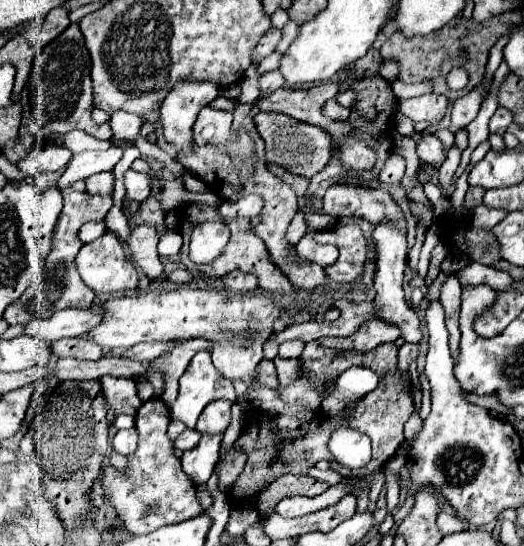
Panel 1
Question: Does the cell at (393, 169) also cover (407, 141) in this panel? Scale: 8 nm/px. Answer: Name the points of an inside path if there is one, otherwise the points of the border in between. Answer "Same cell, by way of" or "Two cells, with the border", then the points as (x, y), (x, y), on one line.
Two cells, with the border (399, 155), (402, 158), (404, 158), (405, 162), (407, 163), (405, 176), (401, 181), (401, 185)

